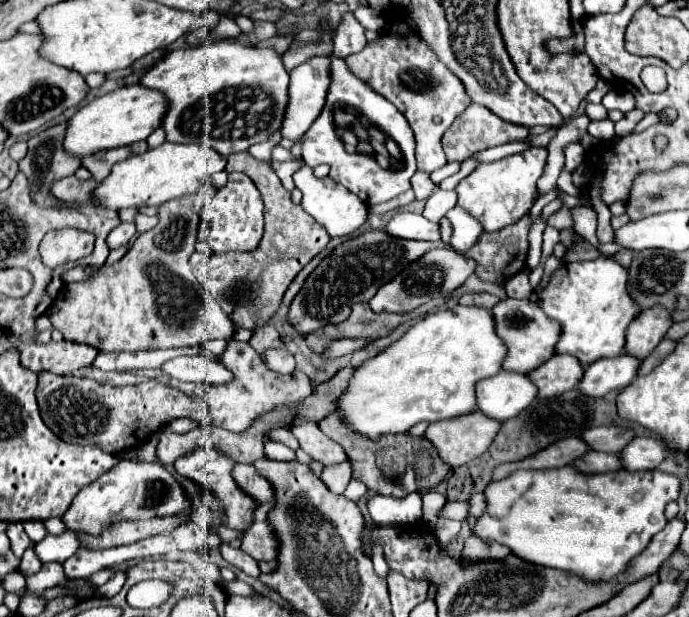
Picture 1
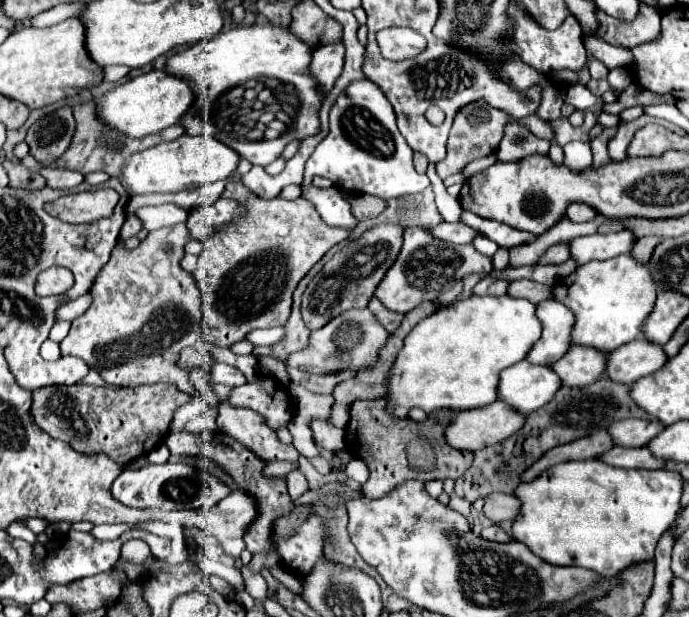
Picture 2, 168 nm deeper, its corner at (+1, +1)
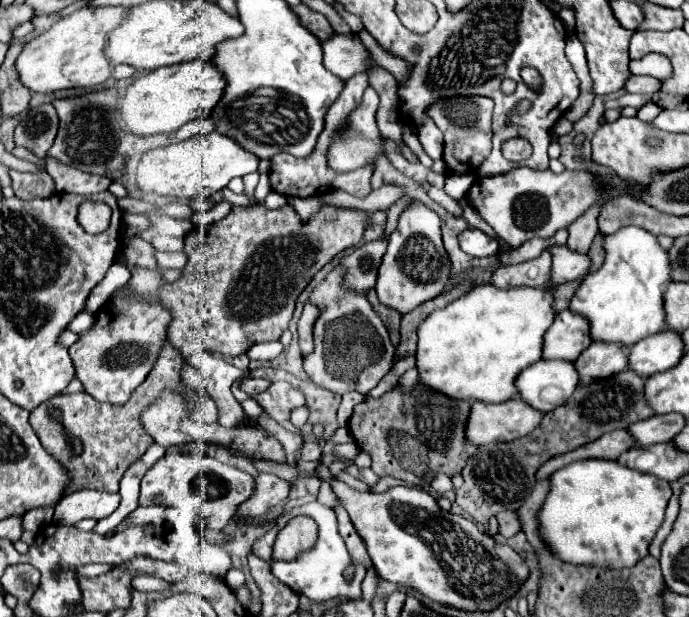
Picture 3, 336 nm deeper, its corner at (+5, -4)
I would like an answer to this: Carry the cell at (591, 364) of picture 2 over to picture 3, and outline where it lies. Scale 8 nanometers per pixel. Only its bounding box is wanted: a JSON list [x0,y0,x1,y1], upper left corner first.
[574,342,628,386]

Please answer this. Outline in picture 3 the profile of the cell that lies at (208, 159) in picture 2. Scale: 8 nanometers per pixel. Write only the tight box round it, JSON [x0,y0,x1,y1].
[136,132,260,200]

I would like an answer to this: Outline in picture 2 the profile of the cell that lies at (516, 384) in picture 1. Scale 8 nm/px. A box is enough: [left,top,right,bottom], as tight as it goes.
[498,359,560,415]

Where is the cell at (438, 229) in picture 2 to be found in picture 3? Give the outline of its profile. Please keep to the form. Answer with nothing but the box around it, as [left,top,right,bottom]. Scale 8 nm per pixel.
[460,230,500,256]

